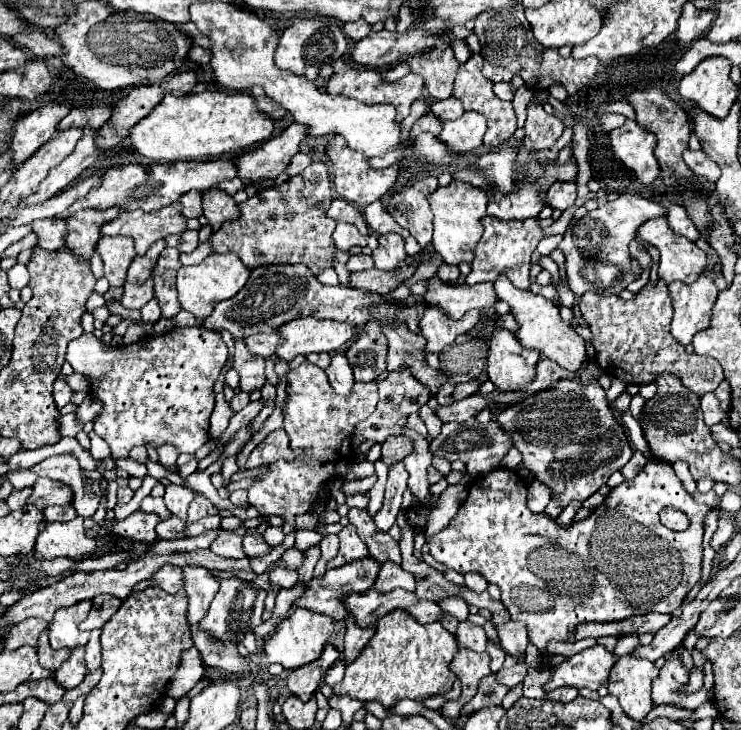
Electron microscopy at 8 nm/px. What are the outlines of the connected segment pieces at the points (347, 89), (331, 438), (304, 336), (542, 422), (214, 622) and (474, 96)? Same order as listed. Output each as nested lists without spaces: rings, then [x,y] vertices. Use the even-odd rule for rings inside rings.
[[[337,59],[333,61],[333,71],[335,75],[329,79],[327,83],[327,93],[329,95],[343,95],[343,97],[351,97],[351,99],[357,99],[361,103],[367,103],[367,105],[377,105],[377,103],[391,103],[397,107],[397,123],[401,123],[407,115],[409,115],[409,107],[415,99],[421,97],[423,93],[423,79],[421,75],[415,75],[415,73],[407,73],[401,81],[397,83],[385,83],[379,75],[379,71],[375,69],[365,69],[365,67],[355,67],[343,59]]]
[[[301,363],[295,369],[289,369],[287,373],[287,399],[283,405],[283,429],[289,435],[289,447],[291,449],[303,449],[303,453],[299,457],[295,457],[293,461],[285,461],[279,459],[271,465],[267,465],[267,473],[259,475],[257,481],[247,489],[249,491],[249,505],[255,507],[259,511],[259,515],[279,515],[283,517],[283,531],[285,535],[289,535],[295,529],[295,517],[309,513],[313,501],[319,497],[319,487],[325,483],[331,483],[333,479],[345,479],[347,475],[347,467],[355,461],[353,449],[351,449],[351,435],[353,429],[359,421],[367,419],[377,405],[377,383],[355,383],[353,391],[349,397],[341,397],[337,395],[329,381],[327,375],[321,367],[313,365],[313,363]]]
[[[293,319],[279,327],[281,347],[275,357],[291,361],[297,355],[307,353],[337,353],[353,339],[353,325],[339,321],[317,321],[317,319]]]
[[[563,379],[553,389],[539,391],[531,407],[525,403],[517,403],[495,415],[495,419],[505,431],[513,435],[513,445],[523,455],[521,465],[529,473],[533,473],[533,479],[545,483],[551,489],[551,497],[557,499],[557,505],[561,509],[565,509],[571,501],[585,501],[587,497],[597,493],[599,487],[607,483],[611,473],[619,471],[633,455],[633,449],[627,441],[627,433],[617,421],[613,409],[609,407],[605,391],[597,381],[581,385],[579,381]]]
[[[237,577],[223,579],[221,587],[211,601],[211,607],[207,615],[201,621],[201,629],[211,631],[213,637],[221,643],[235,643],[239,645],[245,637],[245,633],[251,633],[253,627],[261,623],[261,615],[265,611],[265,591],[255,583],[255,581],[243,581]]]
[[[471,55],[471,59],[459,67],[459,73],[457,73],[457,79],[455,79],[455,87],[453,87],[453,97],[459,99],[463,103],[463,109],[465,111],[477,111],[481,115],[485,115],[487,119],[487,133],[485,133],[485,145],[487,147],[499,147],[503,145],[513,133],[515,133],[515,111],[511,107],[511,103],[505,103],[501,101],[495,93],[493,93],[493,83],[489,79],[483,77],[481,73],[481,67],[483,67],[483,59],[481,55]]]

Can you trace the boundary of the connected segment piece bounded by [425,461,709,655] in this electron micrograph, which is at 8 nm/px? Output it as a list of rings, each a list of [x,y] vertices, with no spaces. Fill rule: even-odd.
[[[649,461],[635,479],[623,481],[623,489],[611,489],[611,495],[585,521],[573,523],[569,529],[563,529],[547,515],[535,515],[529,511],[527,483],[515,471],[495,469],[483,477],[477,477],[471,483],[469,497],[463,501],[457,515],[437,535],[425,535],[425,541],[429,545],[429,553],[439,563],[455,569],[461,575],[477,571],[489,583],[495,583],[501,589],[501,603],[511,613],[511,619],[527,623],[531,643],[537,645],[543,655],[547,655],[547,641],[567,641],[569,633],[581,621],[623,621],[633,615],[645,615],[649,611],[671,615],[701,579],[703,517],[707,513],[707,505],[697,503],[685,491],[671,463]],[[663,507],[675,507],[685,511],[691,521],[689,529],[677,533],[661,525],[659,511]],[[545,543],[557,543],[557,547],[565,547],[569,555],[581,555],[581,559],[585,559],[585,575],[581,575],[581,583],[577,583],[577,595],[565,595],[565,583],[541,587],[541,579],[537,579],[533,571],[525,571],[525,563],[529,563],[529,559],[535,557],[537,547],[545,547]]]

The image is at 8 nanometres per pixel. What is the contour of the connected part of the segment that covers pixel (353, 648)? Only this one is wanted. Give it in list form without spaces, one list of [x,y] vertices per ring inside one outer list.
[[[349,615],[349,619],[345,621],[347,623],[347,633],[345,633],[345,659],[347,663],[351,663],[357,653],[361,653],[361,649],[367,645],[367,641],[371,639],[371,635],[375,633],[375,627],[357,627],[357,623],[353,623],[353,615]]]

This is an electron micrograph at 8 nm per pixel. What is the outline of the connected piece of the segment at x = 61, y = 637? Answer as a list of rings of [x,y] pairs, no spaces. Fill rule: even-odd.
[[[81,601],[75,603],[73,607],[65,607],[57,611],[65,615],[55,615],[53,621],[49,623],[49,643],[53,649],[57,647],[73,649],[87,644],[89,633],[79,631],[77,625],[89,615],[89,609],[91,609],[91,601]]]

